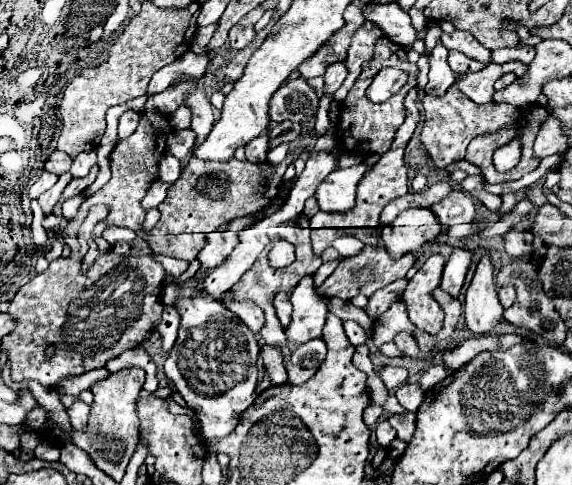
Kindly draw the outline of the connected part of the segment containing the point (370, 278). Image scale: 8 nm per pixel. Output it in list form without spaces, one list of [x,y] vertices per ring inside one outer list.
[[[363,247],[363,251],[359,251],[357,255],[343,259],[339,263],[339,267],[323,283],[323,287],[317,289],[317,293],[321,297],[329,297],[329,299],[339,297],[343,301],[351,301],[359,293],[371,295],[373,291],[389,285],[391,281],[403,279],[407,275],[407,271],[413,267],[413,263],[415,263],[415,255],[411,255],[411,253],[403,255],[403,259],[387,259],[387,251],[383,251],[383,247]]]

